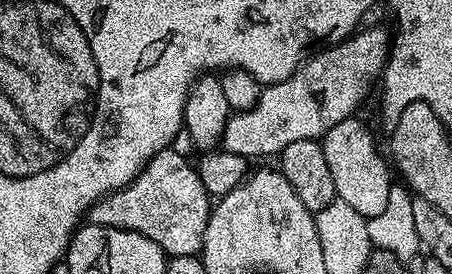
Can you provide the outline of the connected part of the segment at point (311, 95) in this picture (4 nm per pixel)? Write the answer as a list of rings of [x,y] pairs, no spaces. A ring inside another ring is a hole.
[[[374,25],[371,29],[359,28],[357,32],[340,41],[331,44],[323,53],[307,56],[302,66],[288,79],[275,85],[267,85],[262,90],[260,99],[251,109],[239,109],[231,112],[228,123],[224,127],[221,148],[228,153],[235,153],[247,159],[266,157],[269,153],[281,155],[288,143],[296,143],[296,139],[312,139],[317,141],[326,136],[336,123],[344,123],[344,119],[355,116],[370,89],[370,84],[381,78],[386,60],[390,58],[392,44],[391,30],[381,29]]]

